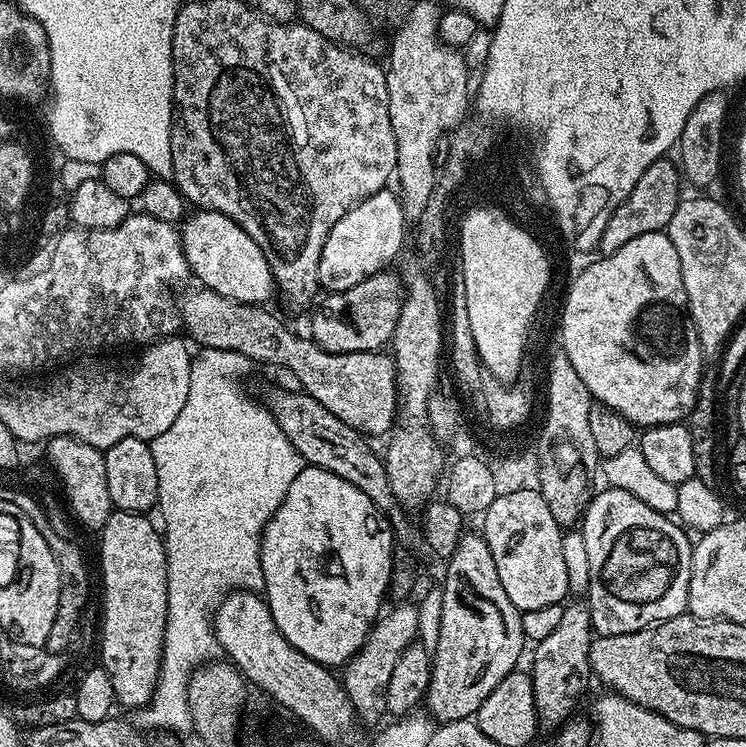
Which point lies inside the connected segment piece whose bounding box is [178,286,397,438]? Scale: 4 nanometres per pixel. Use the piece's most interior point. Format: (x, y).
(360, 387)

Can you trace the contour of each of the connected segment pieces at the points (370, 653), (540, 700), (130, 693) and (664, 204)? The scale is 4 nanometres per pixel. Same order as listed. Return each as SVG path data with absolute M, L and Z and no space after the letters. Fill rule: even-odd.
M409 602L393 603L393 608L390 609L391 607L389 607L387 611L377 619L376 623L373 624L372 629L368 632L366 642L359 650L357 650L357 652L355 652L355 654L353 654L353 656L350 657L350 659L348 659L347 664L343 665L342 683L344 689L350 698L352 709L356 711L357 717L359 717L363 723L365 720L368 724L377 723L376 725L379 725L381 721L385 719L383 716L386 716L386 713L388 712L388 707L386 706L386 686L390 686L390 674L394 670L395 664L398 663L398 658L402 658L402 650L406 650L413 644L417 637L419 637L418 607L415 603L408 603Z
M587 603L564 604L559 625L549 636L535 641L536 653L532 656L532 689L539 723L559 726L573 715L576 703L584 692L584 679L589 679L588 647L594 633ZM572 712L572 713L571 713Z
M113 510L110 518L99 529L100 572L104 575L104 633L100 636L99 663L110 674L117 705L122 709L139 710L152 700L160 677L162 646L166 634L168 613L168 563L164 553L164 537L161 529L139 512Z
M665 158L646 166L634 190L630 190L630 194L626 194L626 198L614 210L614 214L610 214L610 222L606 222L606 230L602 230L602 238L598 245L600 256L609 256L622 250L626 242L642 234L654 234L667 229L670 218L674 218L674 210L682 199L682 193L680 193L682 173L679 167L673 161L671 164L670 161L671 159Z

